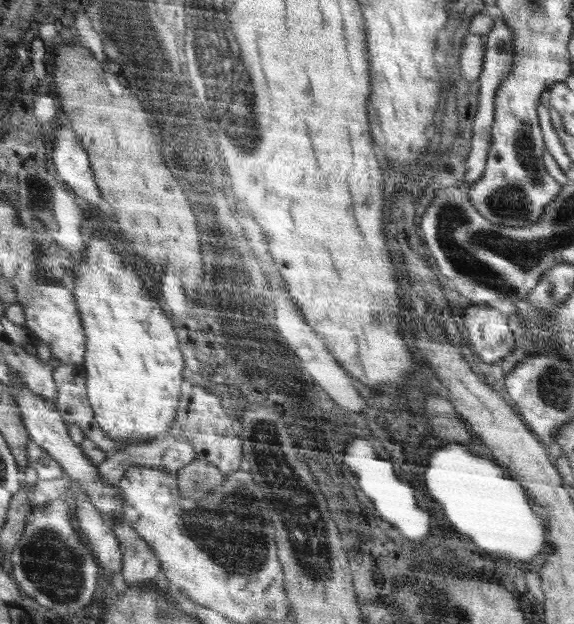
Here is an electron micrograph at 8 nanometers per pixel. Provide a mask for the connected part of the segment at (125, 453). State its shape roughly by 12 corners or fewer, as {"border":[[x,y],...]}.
{"border":[[174,436],[129,444],[98,464],[116,486],[126,468],[176,475],[194,459],[190,442]]}

